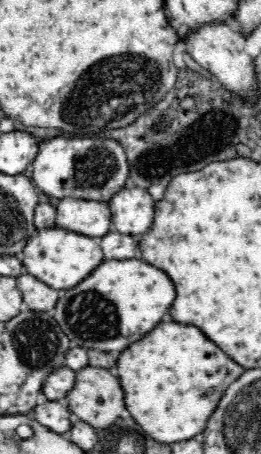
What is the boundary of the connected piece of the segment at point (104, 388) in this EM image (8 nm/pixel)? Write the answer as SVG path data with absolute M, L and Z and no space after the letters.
M87 366L78 371L78 379L78 386L75 386L73 393L66 400L76 420L88 423L94 428L105 429L115 425L123 417L123 413L127 413L119 377L109 375L105 368Z

